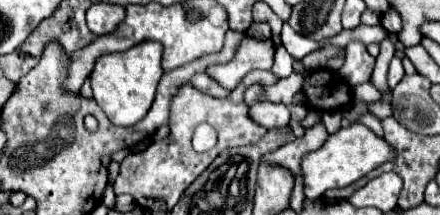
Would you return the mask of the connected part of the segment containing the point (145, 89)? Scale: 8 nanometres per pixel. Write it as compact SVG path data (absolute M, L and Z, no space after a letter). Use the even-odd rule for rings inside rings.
M147 40L125 52L115 52L99 58L95 70L89 76L93 98L115 126L133 126L149 112L157 84L163 76L161 52L163 46L159 42Z

